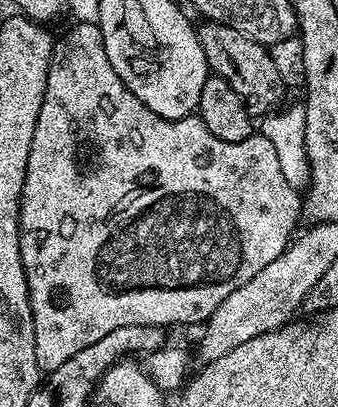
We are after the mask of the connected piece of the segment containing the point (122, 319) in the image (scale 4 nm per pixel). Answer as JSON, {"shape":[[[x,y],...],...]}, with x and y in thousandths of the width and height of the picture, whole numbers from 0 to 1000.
{"shape":[[[222,57],[213,64],[213,71],[178,101],[172,93],[160,103],[151,125],[151,162],[133,204],[133,243],[121,253],[121,283],[109,292],[109,312],[98,322],[92,400],[80,418],[80,452],[68,457],[68,482],[56,506],[56,604],[62,607],[62,636],[74,656],[86,735],[92,737],[109,902],[121,912],[148,912],[180,902],[180,892],[192,892],[192,882],[204,882],[213,872],[228,872],[228,862],[246,860],[249,853],[263,853],[263,843],[287,843],[287,833],[322,823],[322,813],[346,813],[346,803],[393,803],[396,799],[497,803],[494,799],[577,796],[586,801],[592,794],[609,791],[612,781],[630,774],[630,764],[642,764],[642,754],[654,754],[654,744],[675,725],[689,725],[689,715],[701,715],[701,705],[716,705],[722,695],[737,695],[737,686],[749,686],[749,676],[760,676],[760,666],[772,666],[772,656],[790,654],[793,646],[808,646],[808,636],[820,636],[820,627],[831,627],[849,614],[849,604],[876,570],[873,550],[891,543],[888,467],[870,464],[843,440],[843,430],[831,430],[831,400],[820,393],[820,371],[808,371],[808,351],[796,351],[796,342],[784,342],[775,332],[746,332],[713,351],[666,351],[654,342],[642,342],[642,332],[630,332],[630,322],[618,322],[618,312],[607,312],[607,302],[583,283],[538,287],[521,297],[476,292],[476,283],[441,273],[441,263],[429,263],[429,253],[417,253],[417,243],[405,243],[405,233],[393,233],[393,224],[382,224],[370,214],[370,204],[358,204],[346,174],[334,174],[334,155],[322,155],[322,135],[311,135],[311,106],[290,59]]]}

